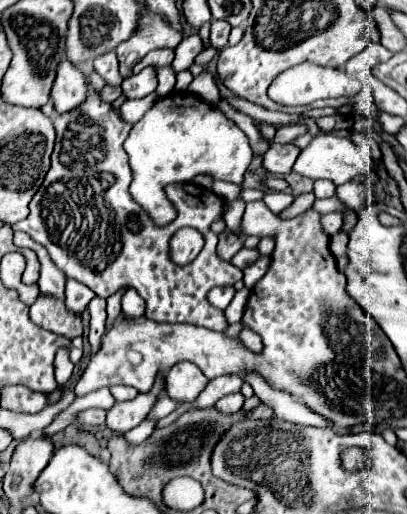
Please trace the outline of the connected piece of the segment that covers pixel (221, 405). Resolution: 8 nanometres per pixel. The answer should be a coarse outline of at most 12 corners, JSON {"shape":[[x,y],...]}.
{"shape":[[230,393],[216,403],[220,411],[234,413],[244,405],[242,393]]}

